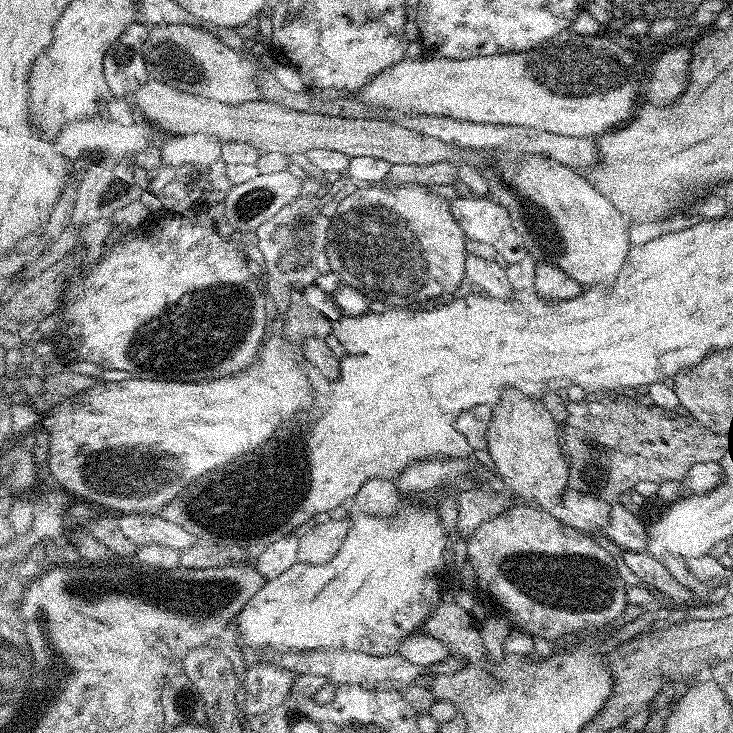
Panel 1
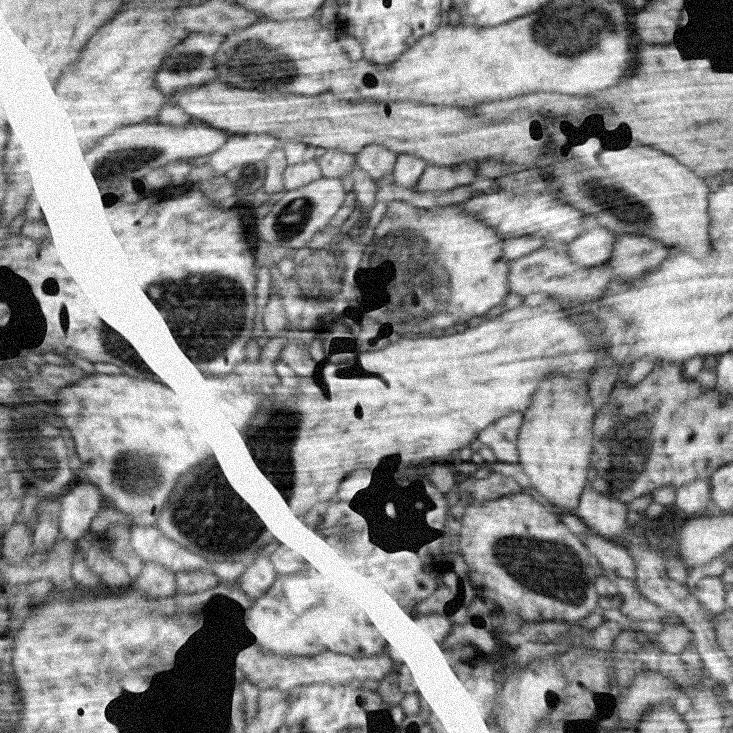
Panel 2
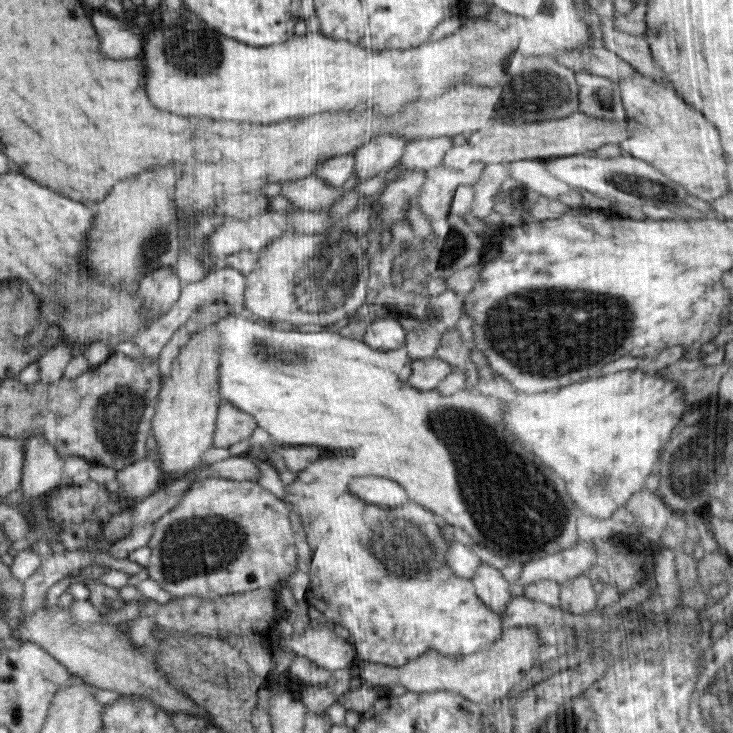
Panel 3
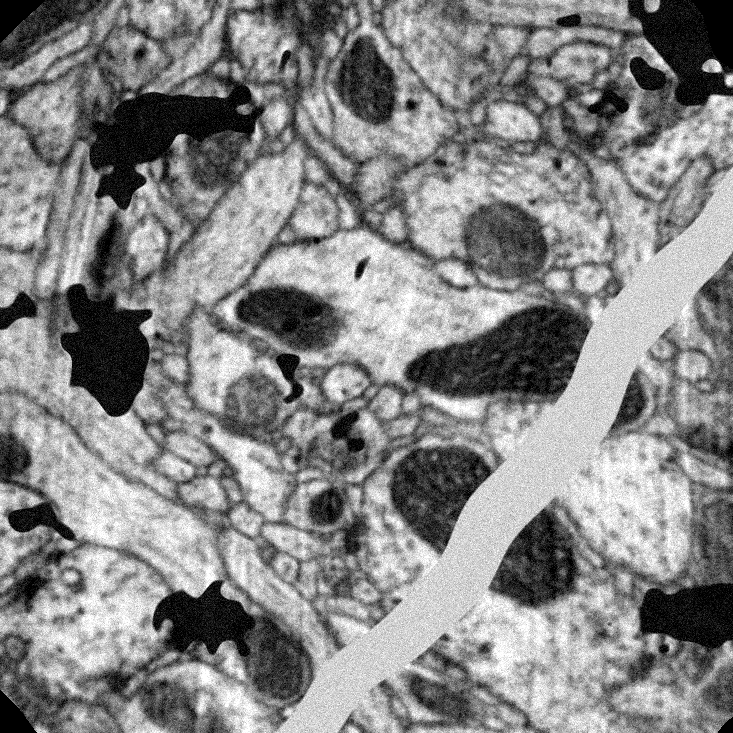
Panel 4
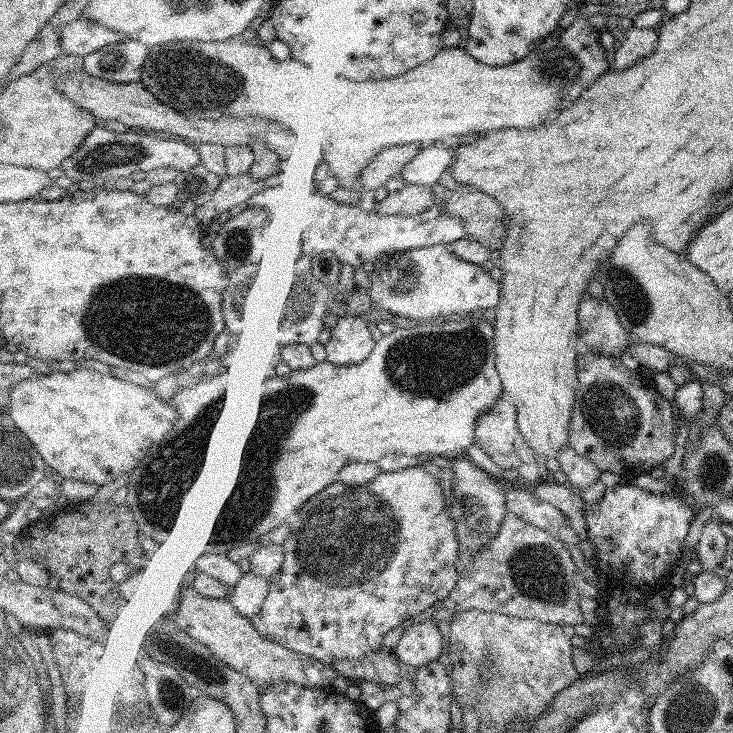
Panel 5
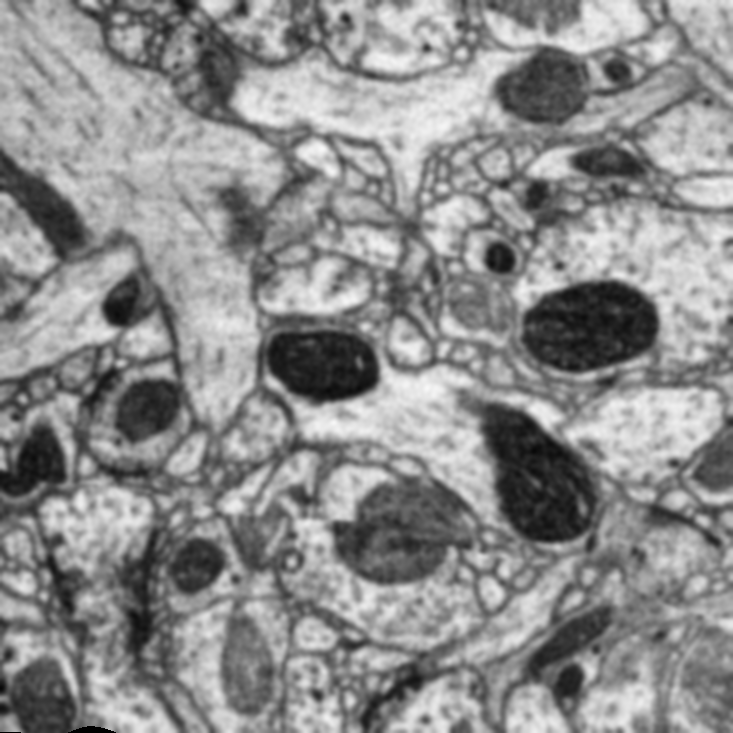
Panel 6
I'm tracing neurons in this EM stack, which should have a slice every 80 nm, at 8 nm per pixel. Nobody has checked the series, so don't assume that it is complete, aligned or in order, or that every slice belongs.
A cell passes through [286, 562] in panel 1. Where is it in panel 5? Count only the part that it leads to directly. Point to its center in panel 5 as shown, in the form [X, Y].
[249, 596]

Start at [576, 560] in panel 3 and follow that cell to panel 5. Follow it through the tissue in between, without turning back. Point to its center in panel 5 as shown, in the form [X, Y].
[228, 572]

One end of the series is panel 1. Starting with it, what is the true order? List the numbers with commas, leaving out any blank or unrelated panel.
1, 2, 3, 4, 5, 6

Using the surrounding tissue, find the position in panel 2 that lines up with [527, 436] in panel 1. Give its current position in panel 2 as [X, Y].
[561, 443]

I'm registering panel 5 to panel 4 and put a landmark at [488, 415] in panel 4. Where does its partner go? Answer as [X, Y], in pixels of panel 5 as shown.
[186, 401]

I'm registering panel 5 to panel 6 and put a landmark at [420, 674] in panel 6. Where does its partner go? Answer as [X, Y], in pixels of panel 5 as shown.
[317, 683]

